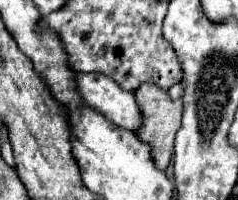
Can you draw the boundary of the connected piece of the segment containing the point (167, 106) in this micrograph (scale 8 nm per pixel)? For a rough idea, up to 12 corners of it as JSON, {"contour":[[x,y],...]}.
{"contour":[[143,83],[143,127],[133,131],[165,171],[181,125],[181,99]]}

